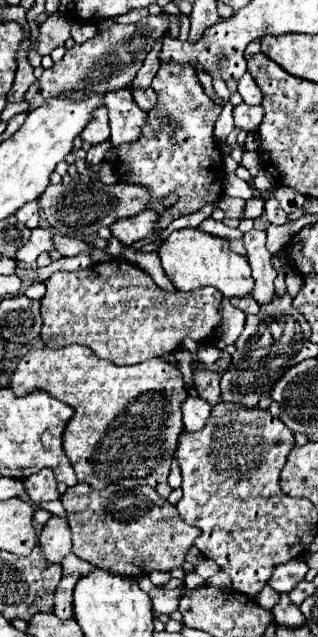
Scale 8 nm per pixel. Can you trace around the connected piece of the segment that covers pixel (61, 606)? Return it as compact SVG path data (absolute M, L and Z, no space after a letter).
M80 573L66 575L66 577L62 577L60 585L56 587L56 593L54 593L54 613L60 619L70 619L72 617L72 591L74 591L74 585L76 585L78 577L80 577Z

